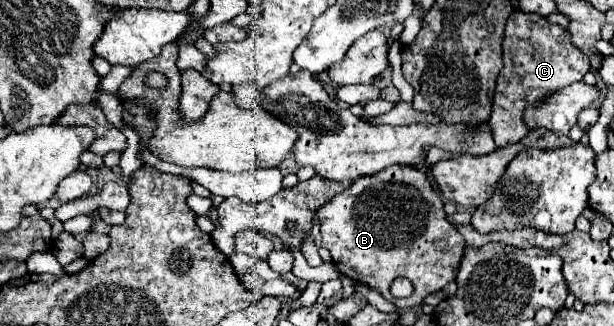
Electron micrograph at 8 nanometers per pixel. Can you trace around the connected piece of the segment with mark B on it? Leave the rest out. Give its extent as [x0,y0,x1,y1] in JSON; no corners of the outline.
[317,166,465,308]

